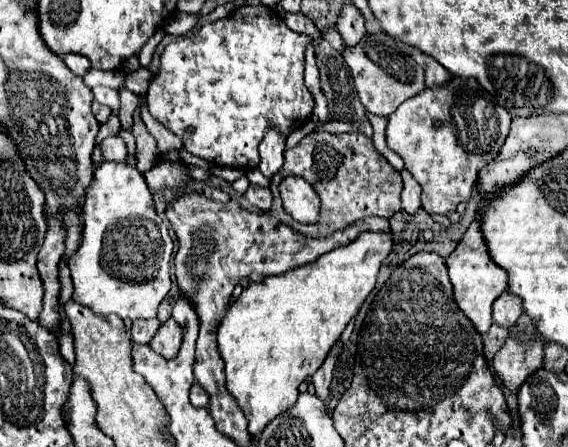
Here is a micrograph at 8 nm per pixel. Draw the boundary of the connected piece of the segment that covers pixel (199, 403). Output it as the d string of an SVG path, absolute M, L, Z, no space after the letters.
M194 384L190 388L190 402L192 402L192 406L196 406L196 408L208 408L208 400L210 400L208 392L202 390L200 384Z

